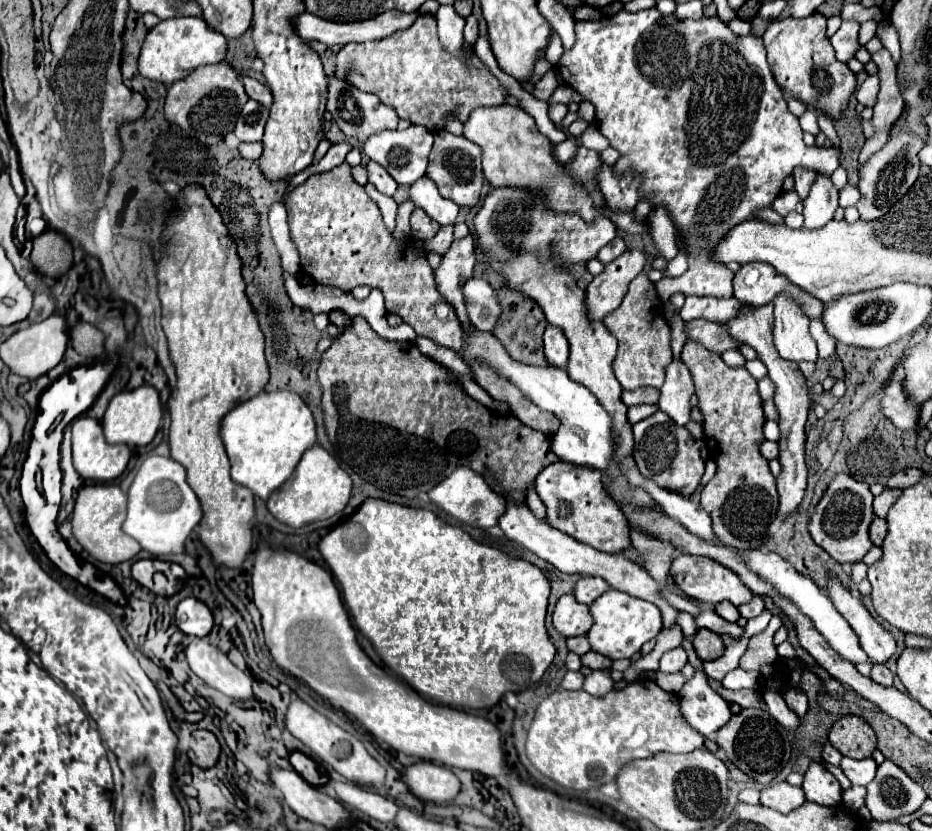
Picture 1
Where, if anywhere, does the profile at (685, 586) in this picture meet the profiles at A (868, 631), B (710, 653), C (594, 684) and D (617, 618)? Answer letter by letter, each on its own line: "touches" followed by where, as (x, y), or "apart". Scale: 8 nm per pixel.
A: apart
B: apart
C: apart
D: apart

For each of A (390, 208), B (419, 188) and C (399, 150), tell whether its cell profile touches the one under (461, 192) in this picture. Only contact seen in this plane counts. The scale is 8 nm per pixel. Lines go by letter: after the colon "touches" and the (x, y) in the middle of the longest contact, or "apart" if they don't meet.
A: apart
B: touches (440, 193)
C: touches (430, 153)

